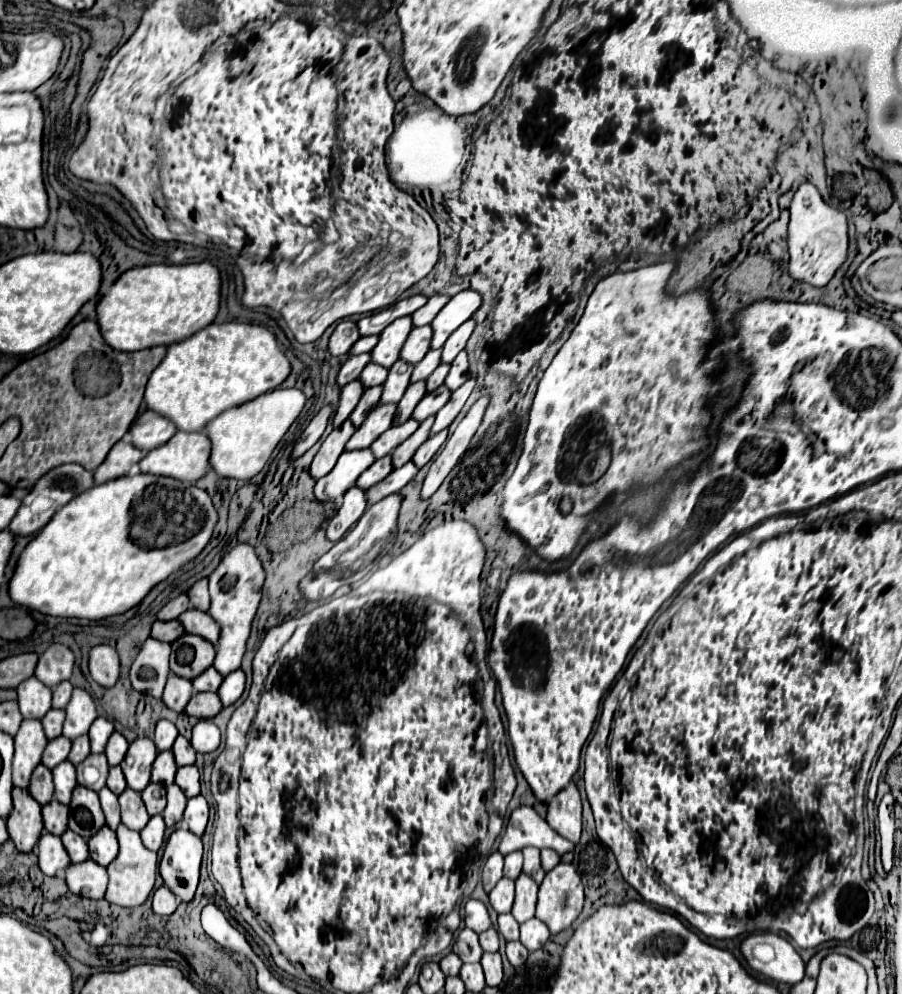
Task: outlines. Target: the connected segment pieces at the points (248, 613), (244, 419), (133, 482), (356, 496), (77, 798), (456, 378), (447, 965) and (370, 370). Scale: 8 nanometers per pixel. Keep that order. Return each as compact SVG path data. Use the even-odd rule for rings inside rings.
M237 543L209 575L209 595L211 595L209 615L215 621L219 621L219 627L221 627L219 643L215 645L213 667L221 675L227 675L227 673L239 669L239 665L241 665L251 621L253 621L255 611L261 601L263 579L265 579L265 571L261 567L261 561L259 561L255 549L249 543Z
M273 389L253 401L219 413L203 429L203 433L211 439L211 469L221 477L233 477L243 481L255 477L269 463L271 451L287 433L291 423L297 419L303 405L305 395L299 389Z
M147 473L123 475L95 485L91 491L83 491L83 495L77 495L71 503L61 507L19 555L7 589L17 605L53 617L79 617L91 621L117 615L137 605L155 583L199 555L211 539L215 523L217 511L203 489L171 477Z
M349 487L349 491L343 495L341 507L335 511L335 515L327 521L327 539L329 541L339 541L365 513L367 501L365 493L359 487Z
M83 785L75 787L75 791L71 795L69 811L71 811L69 829L75 831L77 835L81 835L83 839L89 839L105 825L105 817L103 817L97 793Z
M461 351L461 353L455 357L455 361L451 363L451 371L449 371L447 379L445 379L445 387L447 387L449 391L455 391L455 389L461 387L467 379L469 379L469 371L467 371L467 353Z
M451 951L451 953L447 953L441 961L439 961L439 967L441 967L441 971L443 971L443 975L445 977L449 977L449 975L459 975L459 967L461 967L463 963L461 963L461 959Z
M367 363L365 371L359 375L359 381L363 383L363 387L381 385L385 379L387 379L387 369L383 369L381 365L375 365L375 363Z

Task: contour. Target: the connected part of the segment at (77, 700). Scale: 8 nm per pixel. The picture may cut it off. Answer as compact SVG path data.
M79 687L71 693L71 703L65 707L65 723L63 723L63 735L67 739L75 739L79 735L85 735L97 717L95 703L91 695Z

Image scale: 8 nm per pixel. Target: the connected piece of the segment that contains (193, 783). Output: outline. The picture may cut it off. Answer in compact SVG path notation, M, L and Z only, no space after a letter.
M195 765L179 767L177 775L175 775L175 783L181 787L181 791L187 797L199 795L199 773L197 773L197 767Z

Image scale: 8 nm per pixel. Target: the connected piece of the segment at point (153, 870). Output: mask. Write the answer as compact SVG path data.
M123 823L117 827L115 833L119 839L119 855L115 857L115 861L107 865L109 885L105 891L105 899L121 907L135 907L135 905L145 903L147 895L153 889L155 875L157 875L157 853L147 851L139 839L139 833L131 831L129 827L123 827Z

